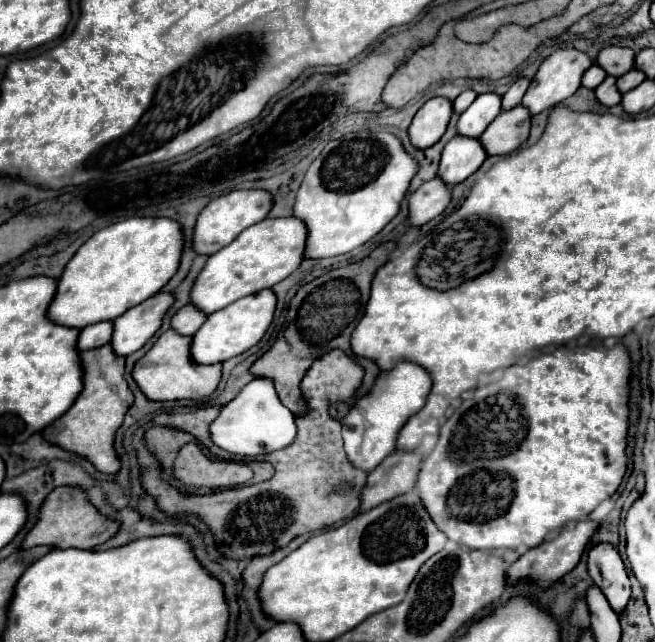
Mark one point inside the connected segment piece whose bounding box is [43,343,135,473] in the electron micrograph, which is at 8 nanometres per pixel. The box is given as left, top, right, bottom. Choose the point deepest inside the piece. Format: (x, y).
(88, 428)

